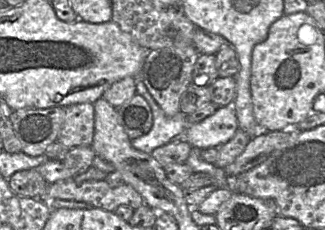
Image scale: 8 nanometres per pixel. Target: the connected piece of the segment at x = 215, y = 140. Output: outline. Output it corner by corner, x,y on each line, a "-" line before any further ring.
219,106
212,115
203,121
188,124
182,139
185,139
193,148
218,148
227,143
238,128
233,106

